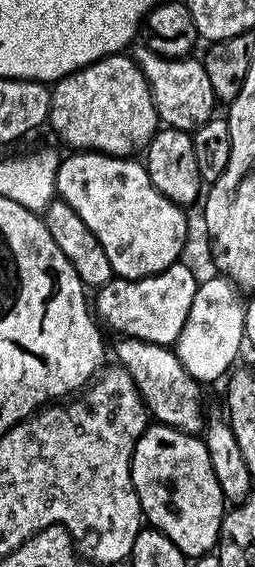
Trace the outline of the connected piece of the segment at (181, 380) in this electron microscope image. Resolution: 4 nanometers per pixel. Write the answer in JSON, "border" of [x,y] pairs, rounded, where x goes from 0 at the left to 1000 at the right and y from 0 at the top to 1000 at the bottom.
{"border":[[[463,594],[455,637],[486,647],[533,677],[573,723],[627,748],[682,753],[737,765],[792,764],[812,743],[796,730],[792,679],[765,672],[749,656],[718,649],[690,623],[659,610],[592,607],[541,596]]]}

